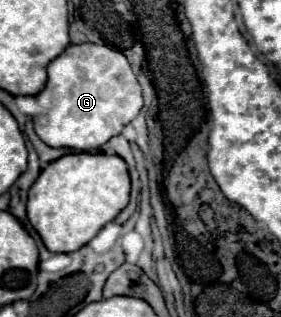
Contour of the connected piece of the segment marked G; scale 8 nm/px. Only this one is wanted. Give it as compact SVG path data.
M93 43L69 45L55 61L49 63L47 75L49 75L47 85L37 95L37 103L41 107L47 107L49 113L33 117L35 131L41 137L41 141L45 141L47 145L69 147L69 149L77 149L77 151L95 151L101 145L105 145L111 137L119 135L121 129L127 123L131 123L143 107L141 85L139 85L137 77L133 75L129 61L125 59L123 53L119 53L107 45L93 45Z

